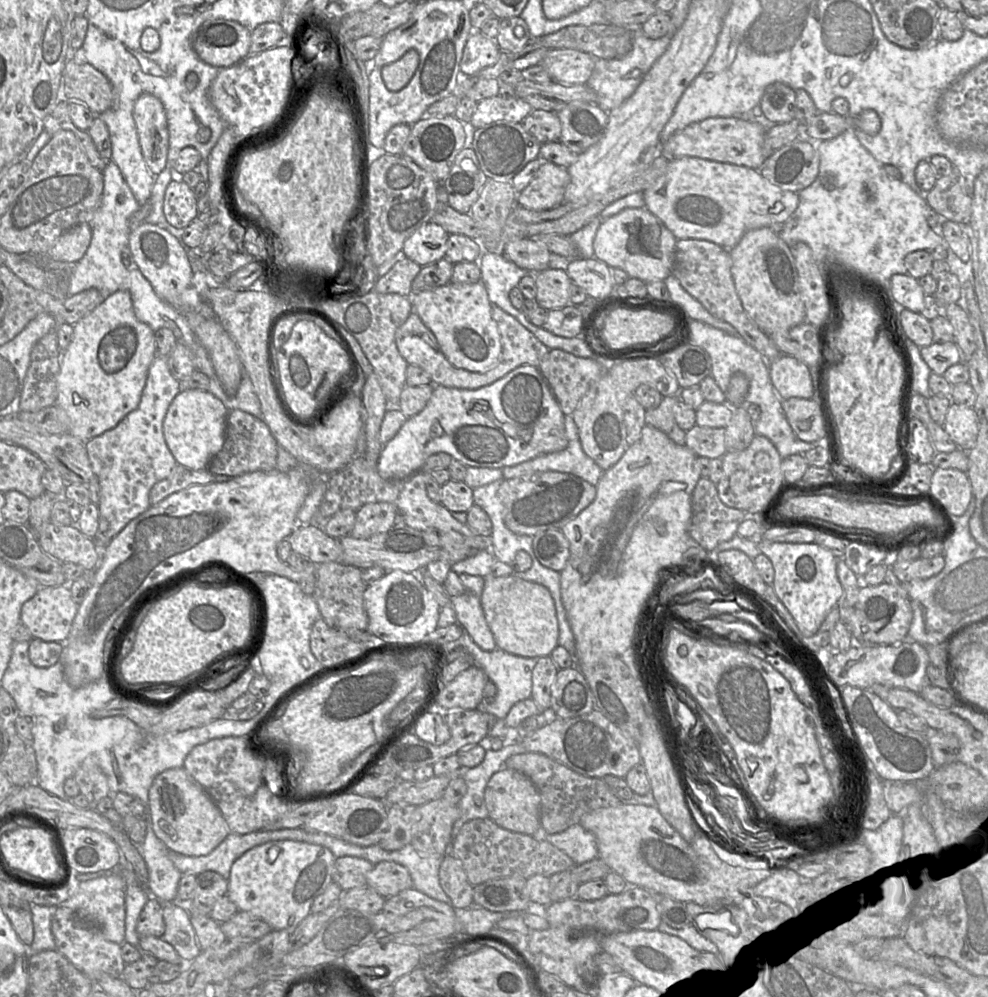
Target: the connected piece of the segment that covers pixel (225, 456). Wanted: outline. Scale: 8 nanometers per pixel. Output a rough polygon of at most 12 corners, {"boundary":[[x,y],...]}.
{"boundary":[[229,411],[223,447],[207,470],[228,477],[276,468],[263,420]]}

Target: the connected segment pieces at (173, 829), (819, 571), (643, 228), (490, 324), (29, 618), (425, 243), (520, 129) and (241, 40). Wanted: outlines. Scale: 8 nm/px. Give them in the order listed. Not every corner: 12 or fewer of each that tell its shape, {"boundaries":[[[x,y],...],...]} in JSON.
{"boundaries":[[[183,767],[155,777],[148,811],[169,850],[207,855],[231,833]],[[762,540],[773,588],[805,637],[844,595],[816,543]],[[649,210],[601,221],[594,258],[644,282],[672,274],[677,238]],[[484,283],[409,295],[457,368],[483,372],[502,352]],[[68,584],[22,605],[32,638],[64,643],[78,605]],[[430,221],[405,240],[406,258],[423,267],[445,257],[449,233]],[[520,122],[476,128],[472,149],[488,179],[511,182],[539,157]],[[211,19],[193,47],[205,63],[233,66],[249,55],[251,31]]]}

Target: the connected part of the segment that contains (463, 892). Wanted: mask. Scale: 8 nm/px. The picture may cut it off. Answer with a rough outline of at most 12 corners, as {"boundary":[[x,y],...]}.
{"boundary":[[445,855],[439,883],[454,909],[473,903],[461,861]]}

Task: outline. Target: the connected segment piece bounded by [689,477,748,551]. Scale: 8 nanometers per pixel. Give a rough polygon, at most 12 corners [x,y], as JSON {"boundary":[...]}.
{"boundary":[[701,477],[689,535],[706,551],[731,540],[746,512],[726,506]]}

